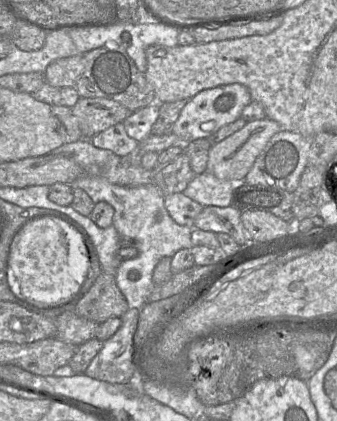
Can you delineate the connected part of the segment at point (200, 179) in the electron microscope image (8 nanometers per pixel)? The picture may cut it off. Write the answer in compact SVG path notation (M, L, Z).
M206 171L196 175L182 193L203 207L223 208L232 204L236 184L228 180L220 180Z

